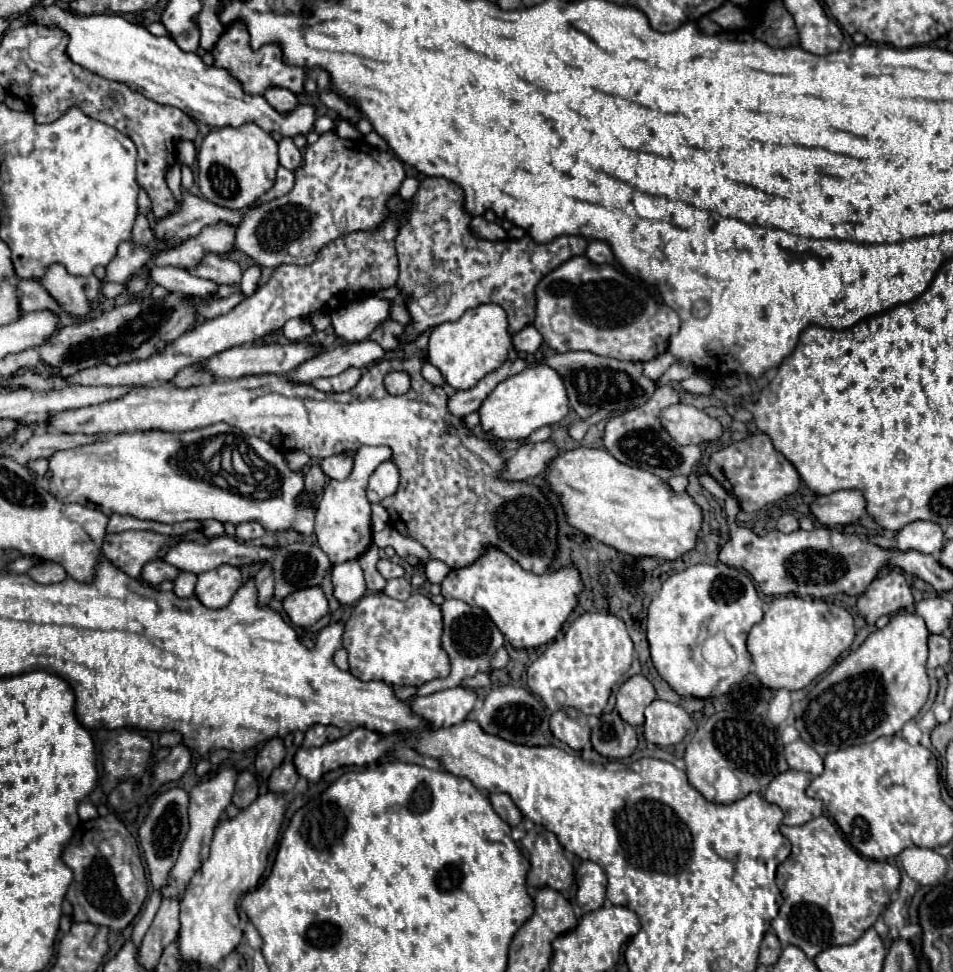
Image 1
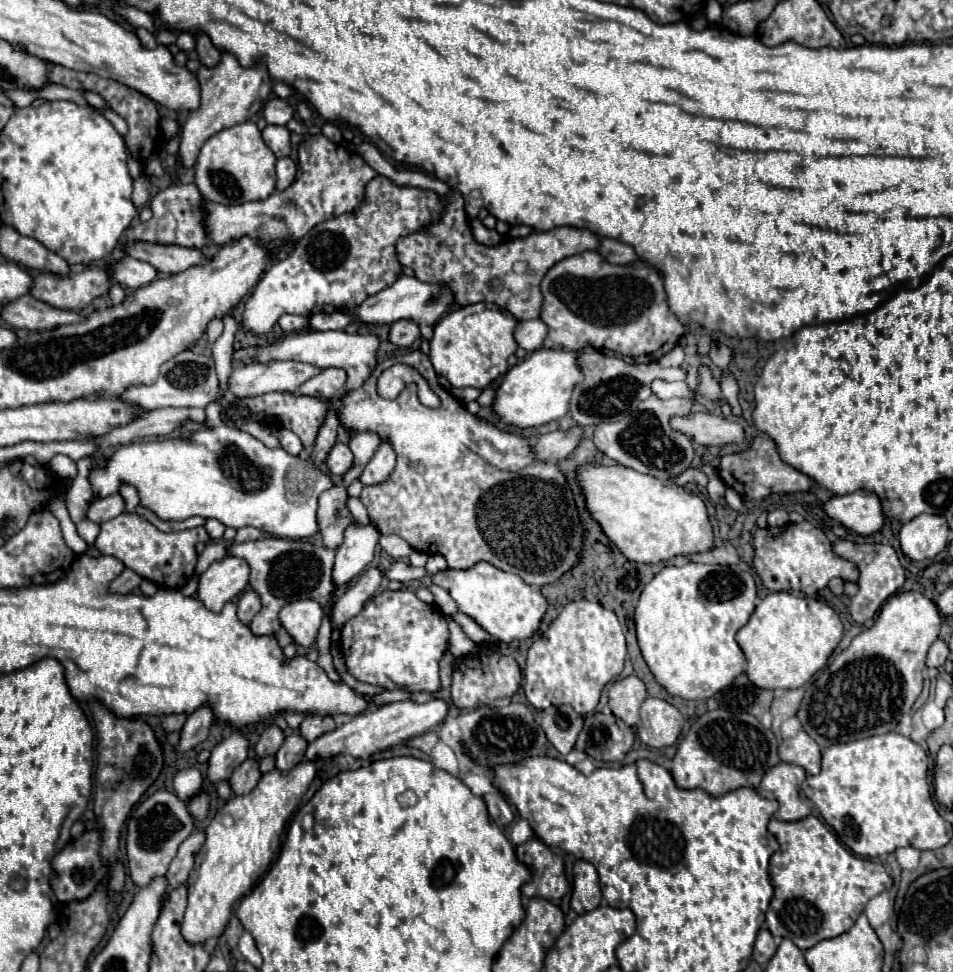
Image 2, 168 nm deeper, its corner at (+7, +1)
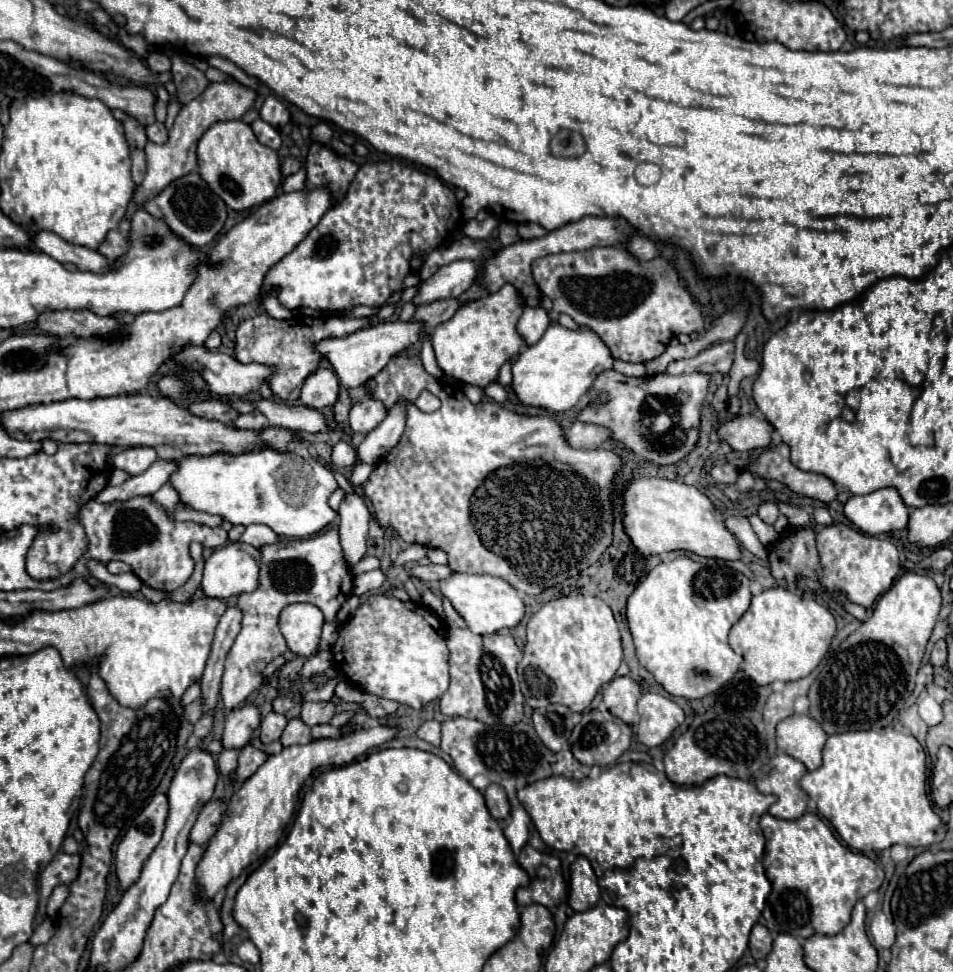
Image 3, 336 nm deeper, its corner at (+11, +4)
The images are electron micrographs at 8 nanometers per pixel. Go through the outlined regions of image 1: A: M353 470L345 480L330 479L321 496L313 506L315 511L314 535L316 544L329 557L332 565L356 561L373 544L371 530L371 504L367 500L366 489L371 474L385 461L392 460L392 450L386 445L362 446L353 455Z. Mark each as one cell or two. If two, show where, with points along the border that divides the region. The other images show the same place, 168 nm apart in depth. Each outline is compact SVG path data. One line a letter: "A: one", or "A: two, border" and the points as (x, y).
A: one

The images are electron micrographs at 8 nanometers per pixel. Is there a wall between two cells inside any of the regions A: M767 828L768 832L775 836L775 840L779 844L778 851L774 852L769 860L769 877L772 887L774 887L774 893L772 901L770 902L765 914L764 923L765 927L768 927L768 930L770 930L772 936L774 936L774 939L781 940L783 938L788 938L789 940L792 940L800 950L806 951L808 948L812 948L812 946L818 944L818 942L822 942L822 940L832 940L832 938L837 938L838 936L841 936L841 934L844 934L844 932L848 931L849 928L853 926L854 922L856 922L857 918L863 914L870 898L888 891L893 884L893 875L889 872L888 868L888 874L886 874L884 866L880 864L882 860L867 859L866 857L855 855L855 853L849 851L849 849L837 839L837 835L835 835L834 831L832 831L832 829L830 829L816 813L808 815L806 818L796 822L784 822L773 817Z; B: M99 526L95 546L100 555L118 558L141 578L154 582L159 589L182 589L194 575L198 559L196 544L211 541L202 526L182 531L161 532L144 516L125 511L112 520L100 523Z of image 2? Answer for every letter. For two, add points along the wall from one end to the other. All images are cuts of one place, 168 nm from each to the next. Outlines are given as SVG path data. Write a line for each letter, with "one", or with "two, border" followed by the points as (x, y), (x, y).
A: one
B: one

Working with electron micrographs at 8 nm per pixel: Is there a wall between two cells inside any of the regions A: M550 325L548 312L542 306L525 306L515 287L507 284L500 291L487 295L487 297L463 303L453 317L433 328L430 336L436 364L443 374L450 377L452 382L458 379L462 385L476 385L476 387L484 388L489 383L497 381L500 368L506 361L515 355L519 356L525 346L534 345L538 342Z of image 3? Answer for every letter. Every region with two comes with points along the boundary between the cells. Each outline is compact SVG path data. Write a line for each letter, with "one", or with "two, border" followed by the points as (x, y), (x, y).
A: two, border (524, 305), (515, 328), (525, 345)

